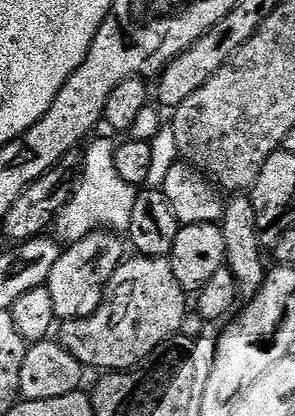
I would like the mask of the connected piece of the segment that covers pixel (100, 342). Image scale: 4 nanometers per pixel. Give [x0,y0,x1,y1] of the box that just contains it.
[58,255,190,370]

